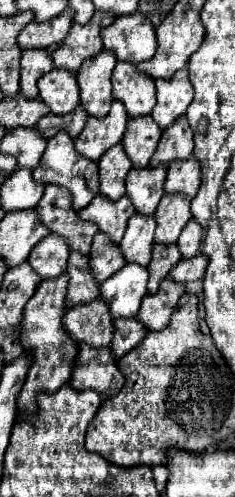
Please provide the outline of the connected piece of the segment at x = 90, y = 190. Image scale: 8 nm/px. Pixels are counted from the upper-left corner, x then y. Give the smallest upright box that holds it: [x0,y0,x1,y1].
[32,133,98,211]

